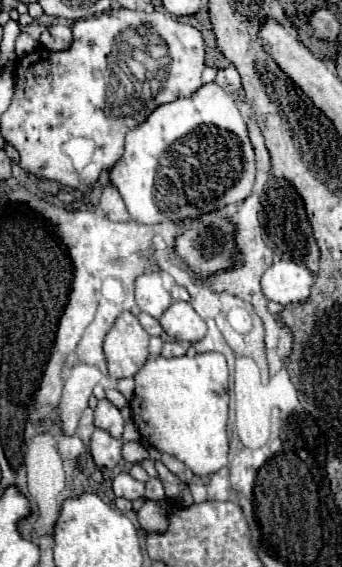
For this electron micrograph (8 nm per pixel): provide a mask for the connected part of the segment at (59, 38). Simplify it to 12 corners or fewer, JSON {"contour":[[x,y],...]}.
{"contour":[[60,24],[48,26],[40,44],[48,50],[66,50],[72,30]]}

